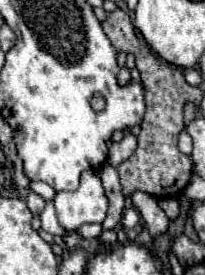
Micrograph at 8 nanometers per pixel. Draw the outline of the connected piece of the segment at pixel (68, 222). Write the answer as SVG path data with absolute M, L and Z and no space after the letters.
M85 170L81 174L81 184L71 192L55 194L55 208L59 224L65 230L77 230L83 224L101 224L107 214L107 198L101 186L101 178L95 170Z

